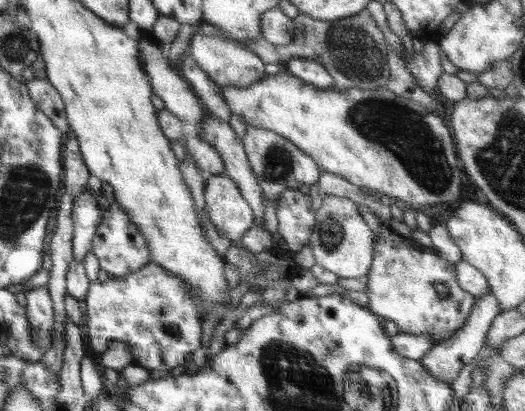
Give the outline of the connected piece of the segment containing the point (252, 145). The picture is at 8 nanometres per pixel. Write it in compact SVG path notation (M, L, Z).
M247 125L246 133L241 138L243 147L248 157L248 163L256 175L256 181L260 183L262 195L267 200L274 200L286 191L286 189L298 189L304 184L314 185L322 173L321 168L314 162L314 159L297 146L292 144L287 138L266 130L264 128L254 128Z

